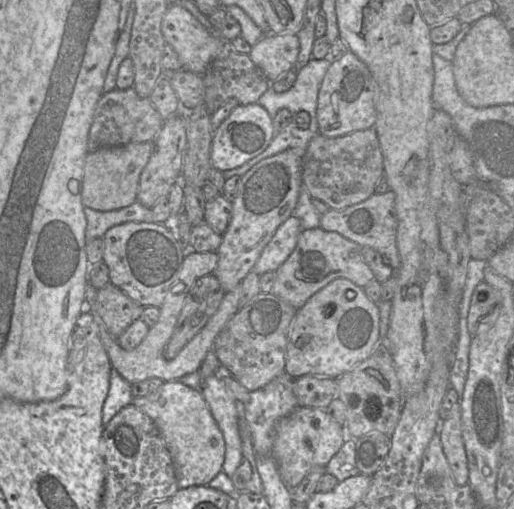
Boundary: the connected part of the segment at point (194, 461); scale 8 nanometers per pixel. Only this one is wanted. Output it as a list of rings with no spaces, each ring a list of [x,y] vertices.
[[[164,381],[152,393],[144,397],[133,397],[131,403],[146,413],[159,429],[170,452],[179,489],[208,485],[222,471],[225,454],[223,434],[199,390],[188,387],[179,381]]]

